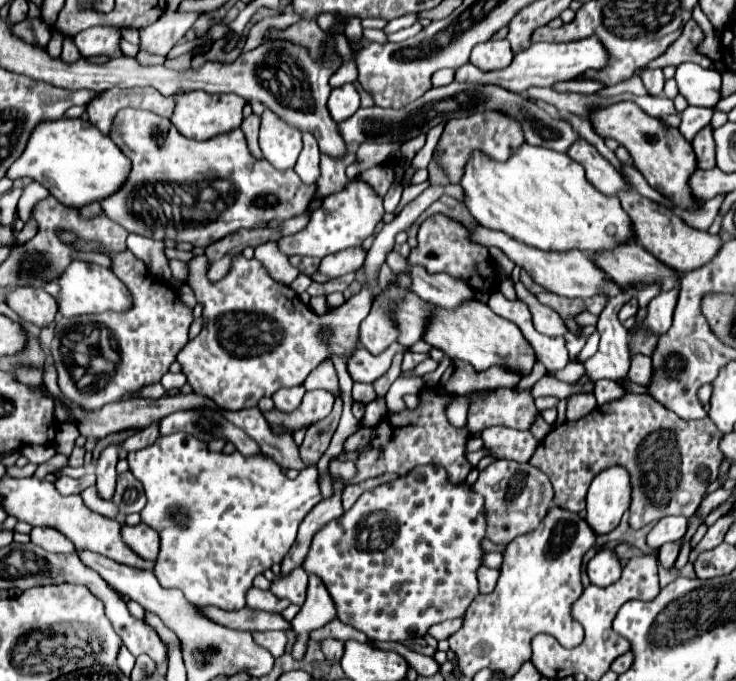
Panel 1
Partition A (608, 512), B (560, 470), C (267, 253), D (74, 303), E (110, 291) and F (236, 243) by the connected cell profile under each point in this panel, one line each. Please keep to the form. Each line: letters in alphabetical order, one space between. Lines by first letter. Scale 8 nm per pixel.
A
B
C
D E
F

